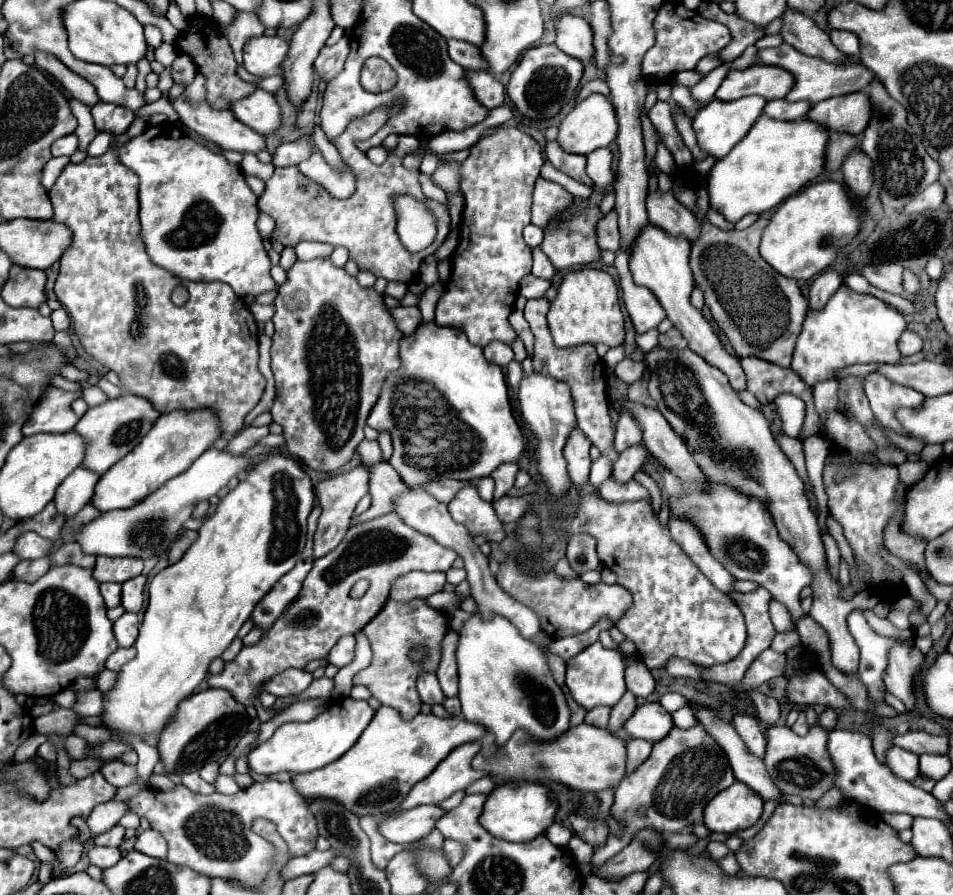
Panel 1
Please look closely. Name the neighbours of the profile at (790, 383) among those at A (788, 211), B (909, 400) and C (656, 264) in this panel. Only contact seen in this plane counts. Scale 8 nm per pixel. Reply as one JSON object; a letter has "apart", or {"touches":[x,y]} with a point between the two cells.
{"A":"apart","B":"apart","C":{"touches":[743,371]}}

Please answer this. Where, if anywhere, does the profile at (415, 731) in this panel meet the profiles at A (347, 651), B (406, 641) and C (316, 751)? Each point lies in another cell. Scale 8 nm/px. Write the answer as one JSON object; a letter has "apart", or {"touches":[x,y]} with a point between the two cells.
{"A":"apart","B":{"touches":[399,712]},"C":{"touches":[343,754]}}

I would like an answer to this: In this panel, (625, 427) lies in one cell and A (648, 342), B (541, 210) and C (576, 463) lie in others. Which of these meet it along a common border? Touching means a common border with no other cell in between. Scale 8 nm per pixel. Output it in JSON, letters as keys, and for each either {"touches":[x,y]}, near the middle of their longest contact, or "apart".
{"A":"apart","B":"apart","C":"apart"}

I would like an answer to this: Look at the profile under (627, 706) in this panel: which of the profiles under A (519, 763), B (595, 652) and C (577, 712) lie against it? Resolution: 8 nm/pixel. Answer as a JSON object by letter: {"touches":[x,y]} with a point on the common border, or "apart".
{"A":{"touches":[610,732]},"B":{"touches":[620,699]},"C":"apart"}

